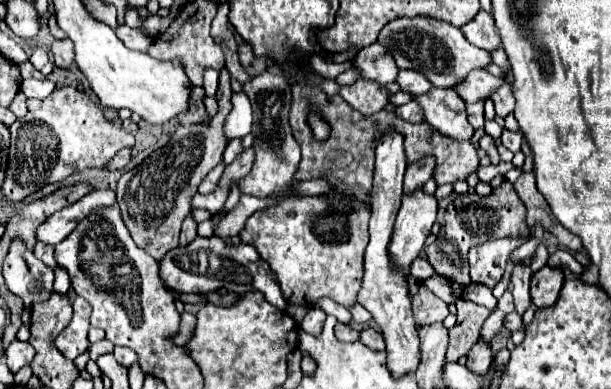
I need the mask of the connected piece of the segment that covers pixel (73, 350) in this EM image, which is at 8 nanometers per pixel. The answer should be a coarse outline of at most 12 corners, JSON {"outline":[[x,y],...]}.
{"outline":[[73,300],[73,320],[55,338],[57,350],[75,360],[89,346],[89,302]]}

